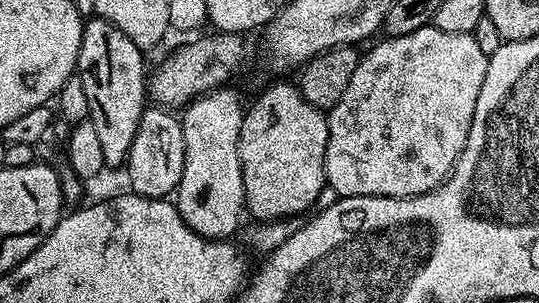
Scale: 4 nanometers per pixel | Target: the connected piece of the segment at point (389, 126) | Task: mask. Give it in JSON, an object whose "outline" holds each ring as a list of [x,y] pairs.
{"outline":[[[434,25],[417,29],[404,35],[387,35],[376,47],[362,52],[357,69],[353,69],[353,77],[345,88],[345,94],[337,105],[326,112],[329,141],[325,149],[326,186],[336,192],[336,196],[357,197],[358,195],[380,195],[381,197],[397,197],[408,199],[421,193],[429,193],[434,187],[440,187],[455,168],[457,157],[461,157],[461,149],[465,149],[465,141],[469,141],[469,125],[473,125],[473,109],[477,109],[477,96],[481,94],[481,81],[485,81],[488,56],[481,53],[474,34],[445,33]]]}

